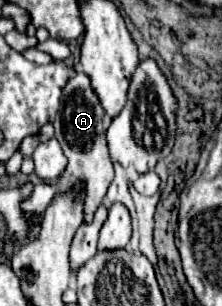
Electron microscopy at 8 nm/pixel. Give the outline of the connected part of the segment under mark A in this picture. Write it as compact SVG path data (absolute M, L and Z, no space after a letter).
M78 70L62 90L62 104L58 110L58 116L54 120L54 138L60 142L64 156L68 158L68 166L64 174L58 180L58 190L66 192L70 188L78 190L78 182L86 182L86 202L84 202L84 218L90 220L98 208L98 204L104 200L104 194L114 178L112 160L108 154L108 142L106 142L106 130L110 126L112 118L106 116L106 110L102 108L98 94L94 92L90 78Z

